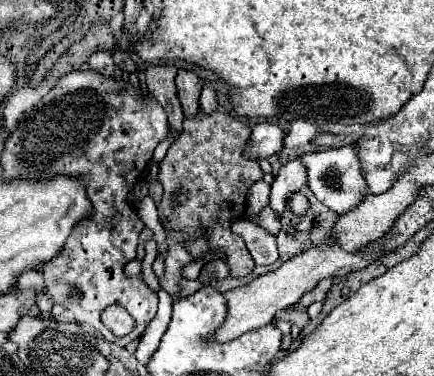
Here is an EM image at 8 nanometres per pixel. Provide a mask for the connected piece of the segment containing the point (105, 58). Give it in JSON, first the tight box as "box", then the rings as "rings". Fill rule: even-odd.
{"box":[89,52,115,76],"rings":[[[95,52],[91,58],[89,58],[89,68],[97,74],[105,74],[105,76],[113,76],[115,72],[115,62],[111,60],[111,54],[109,52]]]}

